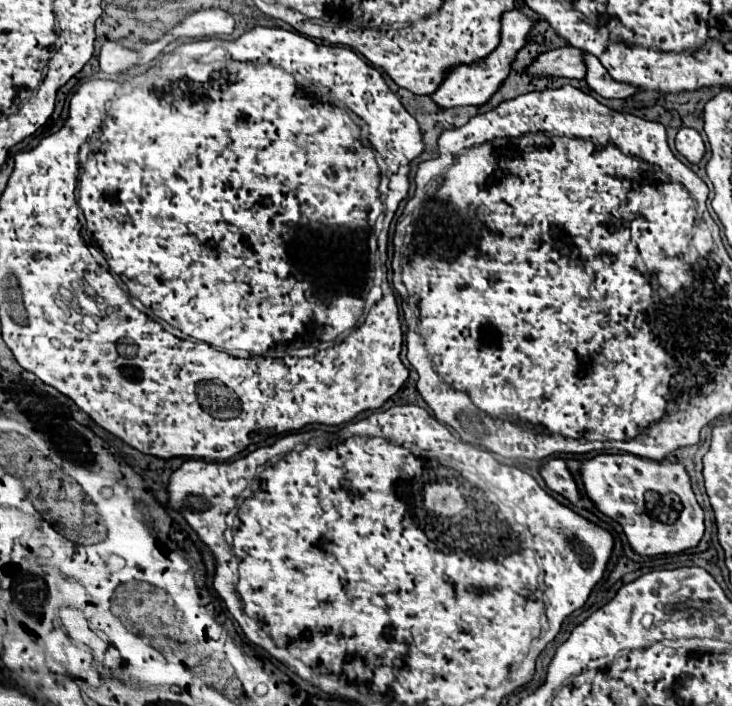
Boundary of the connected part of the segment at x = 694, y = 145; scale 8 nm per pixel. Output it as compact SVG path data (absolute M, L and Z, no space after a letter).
M682 127L676 135L676 149L680 155L684 155L690 163L700 163L704 157L704 141L698 131L690 127Z

